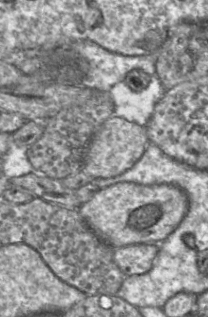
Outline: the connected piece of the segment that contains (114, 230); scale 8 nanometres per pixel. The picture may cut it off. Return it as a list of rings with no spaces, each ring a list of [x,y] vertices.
[[[120,182],[100,189],[78,212],[104,242],[113,248],[165,240],[176,230],[189,210],[189,200],[181,188],[168,185],[142,185]]]

